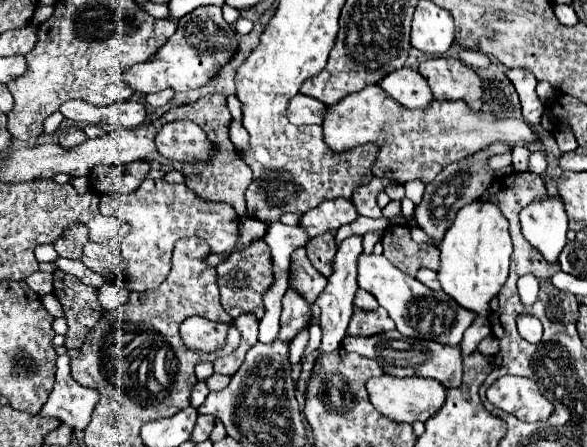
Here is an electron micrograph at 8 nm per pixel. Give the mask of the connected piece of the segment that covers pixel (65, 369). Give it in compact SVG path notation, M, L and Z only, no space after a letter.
M67 353L57 355L57 375L55 387L41 409L45 417L57 417L73 431L83 431L91 419L91 413L99 401L99 393L79 385L69 375L69 357Z

